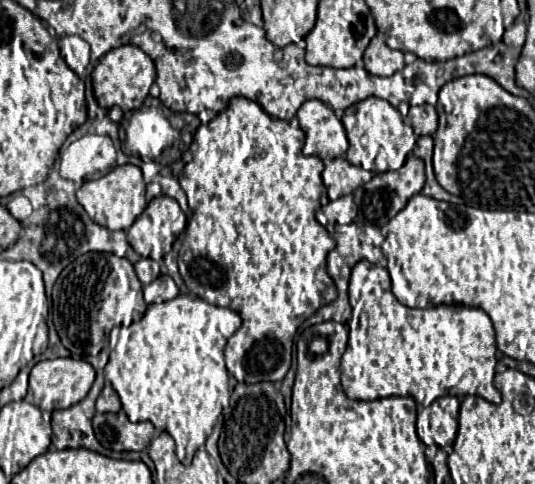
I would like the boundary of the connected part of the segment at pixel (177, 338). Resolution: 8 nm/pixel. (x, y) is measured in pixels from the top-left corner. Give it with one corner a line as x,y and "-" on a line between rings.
177,295
171,301
149,305
147,313
128,327
115,327
109,334
110,354
105,365
105,380
121,397
123,411
131,421
151,421
157,429
167,431
175,439
177,459
191,463
197,449
211,435
223,405
229,404
229,373
223,361
227,339
241,327
241,317
227,309
211,305
197,295

